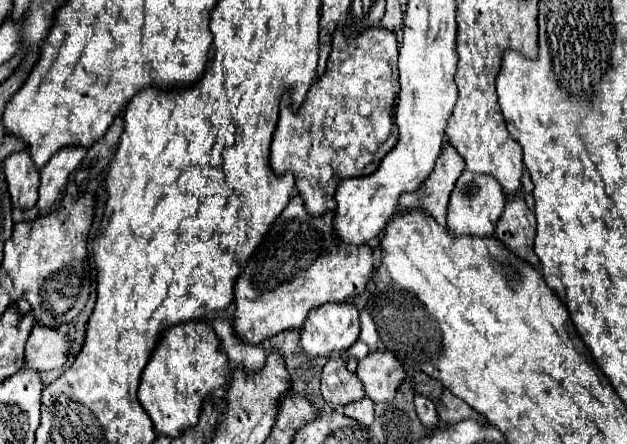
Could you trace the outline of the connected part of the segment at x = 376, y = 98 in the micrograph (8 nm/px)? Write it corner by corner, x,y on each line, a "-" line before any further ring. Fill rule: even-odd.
373,27
355,39
345,39
339,31
333,35
333,49
327,59
327,71
319,77
297,113
291,111
287,95
281,99
279,123
271,143
271,169
275,175
293,173
295,187
303,198
310,215
321,216
328,210
335,210
335,192
341,179
365,175
369,169
379,167
381,159
395,147
397,129
393,123
393,109
399,93
399,69
397,69
397,39
393,31

